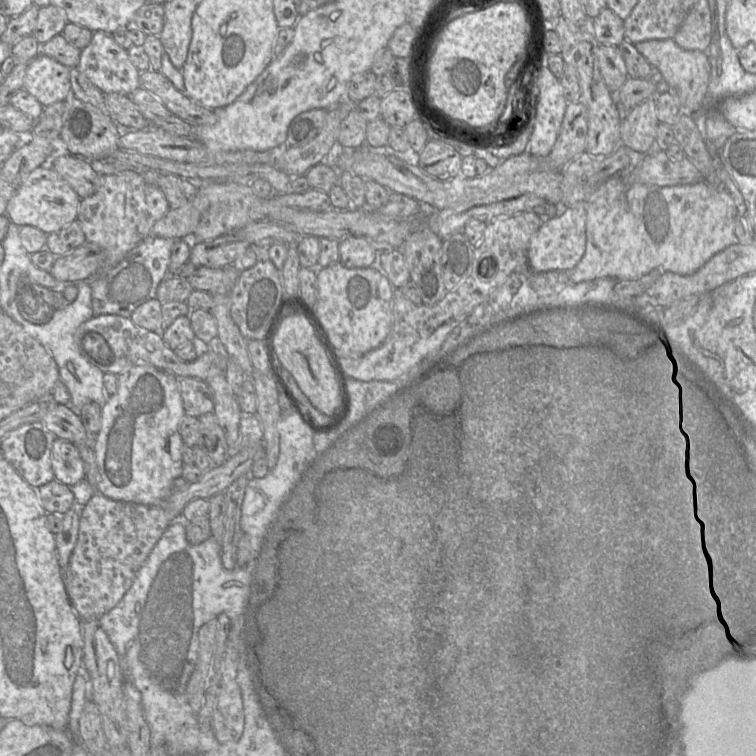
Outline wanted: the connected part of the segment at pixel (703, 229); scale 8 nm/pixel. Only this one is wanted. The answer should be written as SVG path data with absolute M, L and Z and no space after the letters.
M617 174L602 182L586 201L586 248L585 253L576 266L569 272L569 281L579 283L602 277L611 277L616 280L635 280L652 272L662 270L679 275L692 275L698 271L714 255L731 245L739 243L735 235L735 206L730 194L719 186L709 185L705 180L692 185L679 186L652 186L638 182L629 182L624 174Z

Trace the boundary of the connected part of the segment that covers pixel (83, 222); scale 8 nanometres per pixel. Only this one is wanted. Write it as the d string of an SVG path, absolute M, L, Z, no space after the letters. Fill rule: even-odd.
M133 171L104 175L99 179L96 192L81 200L77 220L86 243L98 245L105 253L99 274L112 270L132 249L148 238L152 220L146 204L146 186L142 176Z

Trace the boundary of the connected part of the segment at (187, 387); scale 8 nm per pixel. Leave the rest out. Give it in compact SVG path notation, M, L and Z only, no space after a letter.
M194 377L178 379L185 415L198 417L213 413L214 396L204 380Z

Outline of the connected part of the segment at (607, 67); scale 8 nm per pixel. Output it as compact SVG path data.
M599 44L596 60L606 86L611 92L617 92L629 77L618 46Z

